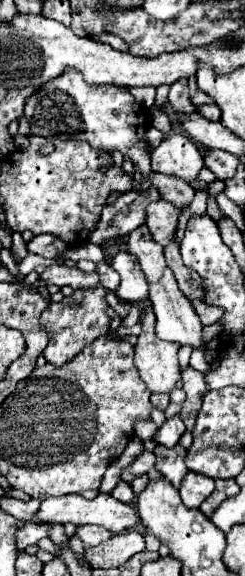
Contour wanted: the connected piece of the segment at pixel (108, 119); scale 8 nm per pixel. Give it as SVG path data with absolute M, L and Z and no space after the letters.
M66 69L60 77L44 83L26 99L24 117L30 121L32 135L38 137L58 137L58 139L80 139L90 141L94 149L122 151L124 157L130 157L132 163L142 171L150 185L158 185L160 197L172 203L178 209L188 209L194 199L194 189L174 177L152 173L148 145L144 141L146 131L146 113L142 105L128 93L128 89L112 85L88 85L76 69Z

